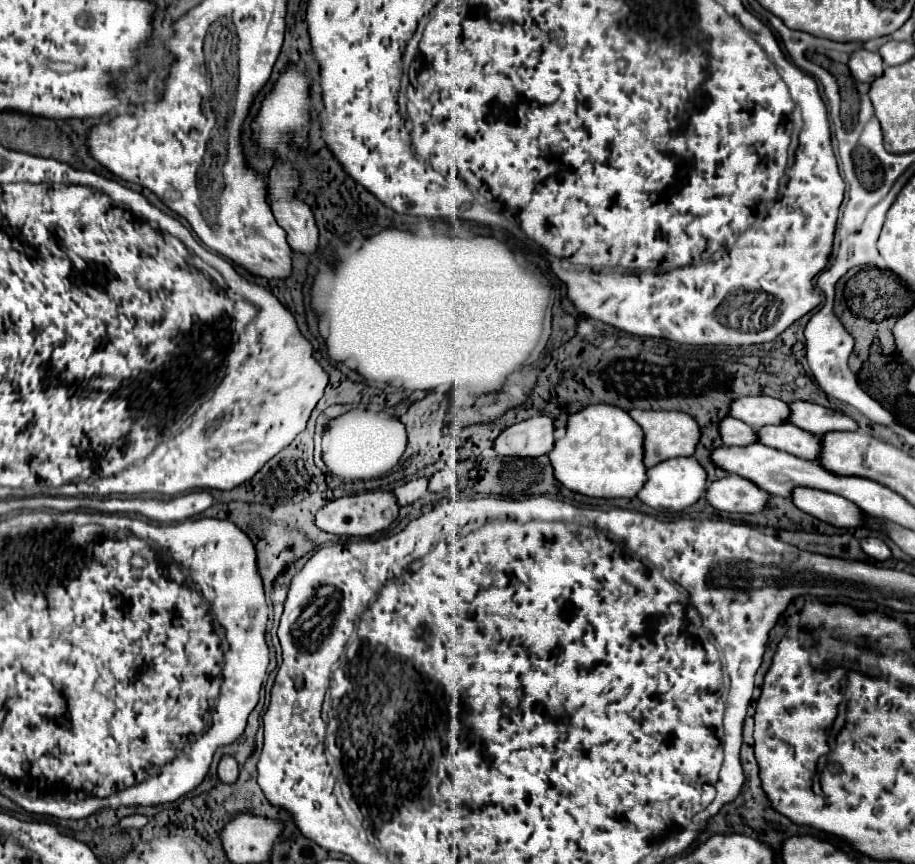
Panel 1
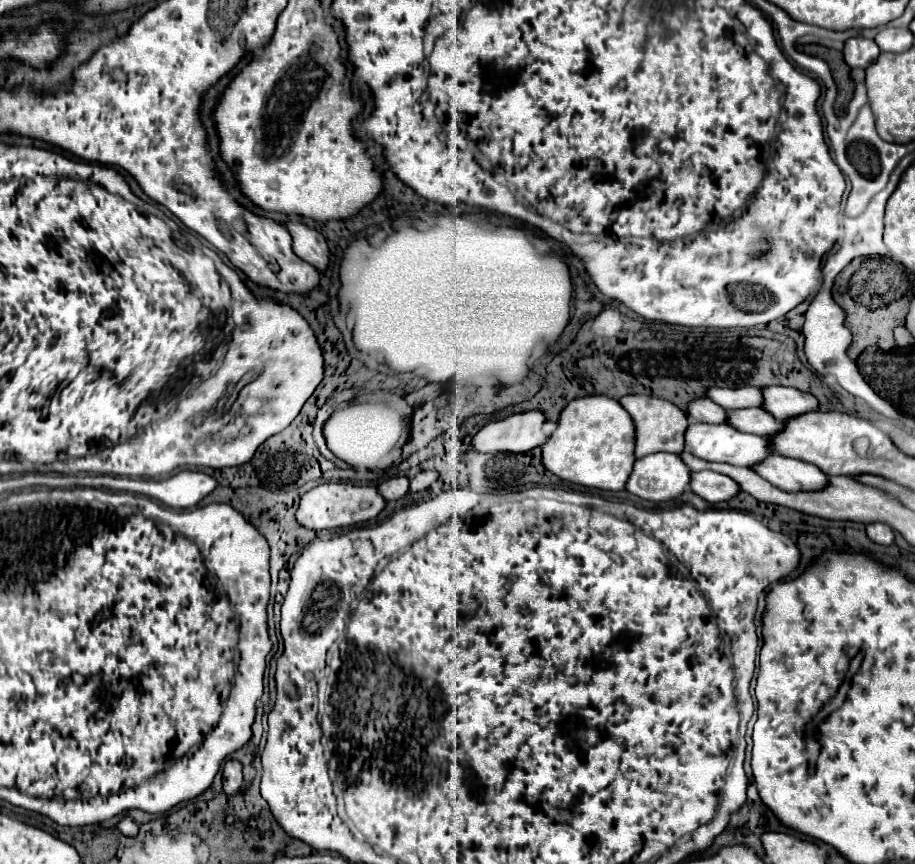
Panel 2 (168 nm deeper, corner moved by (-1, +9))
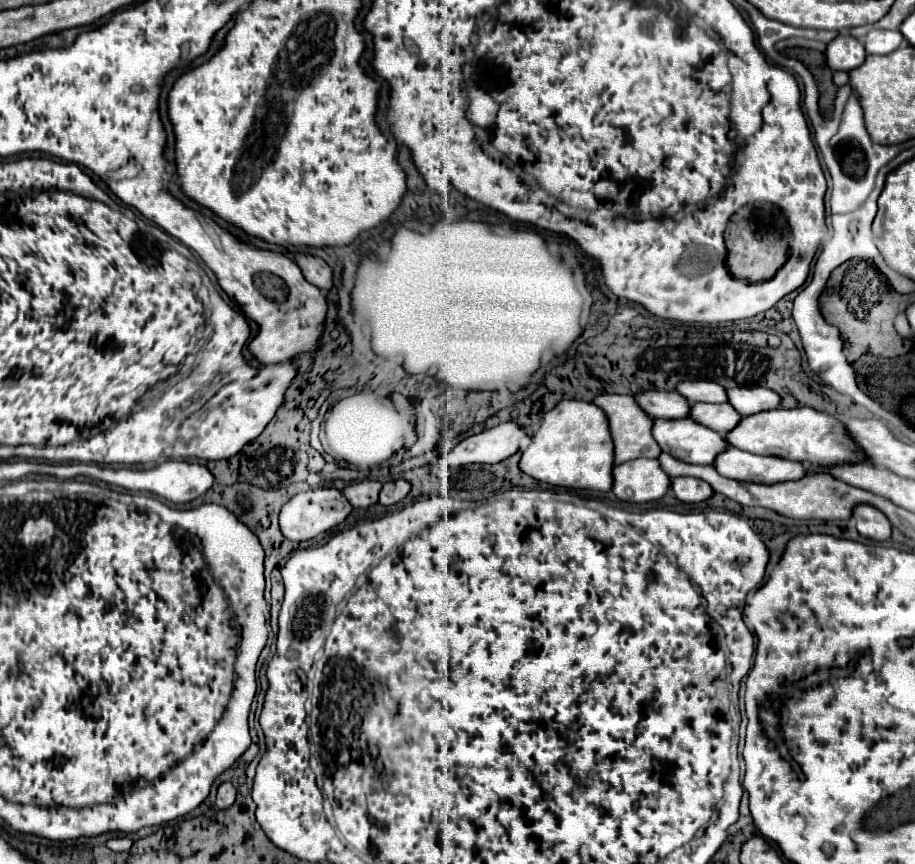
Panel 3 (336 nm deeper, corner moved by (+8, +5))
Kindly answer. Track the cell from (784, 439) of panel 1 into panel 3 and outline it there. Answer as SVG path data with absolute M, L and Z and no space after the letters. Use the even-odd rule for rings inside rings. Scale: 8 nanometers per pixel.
M691 403L689 417L717 433L731 431L731 427L735 427L735 423L741 419L741 415L729 403Z

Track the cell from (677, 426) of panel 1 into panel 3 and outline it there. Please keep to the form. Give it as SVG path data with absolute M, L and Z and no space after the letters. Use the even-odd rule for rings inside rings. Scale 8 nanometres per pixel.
M599 395L593 399L593 403L605 411L607 421L609 421L609 433L615 445L615 465L637 459L637 457L649 457L649 459L657 459L661 449L655 443L653 435L651 435L651 423L653 419L643 415L643 411L639 411L639 405L635 403L635 399L631 395Z

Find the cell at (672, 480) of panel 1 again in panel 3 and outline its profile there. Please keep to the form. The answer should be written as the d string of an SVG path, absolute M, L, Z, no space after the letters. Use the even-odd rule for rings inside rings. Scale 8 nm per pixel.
M635 459L613 467L613 493L627 503L647 503L661 499L671 477L661 469L657 459Z

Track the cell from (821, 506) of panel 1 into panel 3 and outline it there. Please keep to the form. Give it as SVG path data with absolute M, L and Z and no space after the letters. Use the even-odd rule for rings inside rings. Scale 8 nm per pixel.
M727 447L723 453L719 453L713 461L713 467L723 477L753 483L779 483L787 479L801 479L807 473L803 463L753 455L735 447Z

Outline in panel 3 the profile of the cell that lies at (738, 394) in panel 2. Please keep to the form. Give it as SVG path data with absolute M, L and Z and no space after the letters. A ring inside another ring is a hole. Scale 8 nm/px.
M681 381L675 387L689 403L705 401L705 403L725 403L725 389L713 381Z

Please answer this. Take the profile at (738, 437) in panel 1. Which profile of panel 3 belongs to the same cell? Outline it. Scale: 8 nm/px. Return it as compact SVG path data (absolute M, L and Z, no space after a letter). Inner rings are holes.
M639 391L635 395L637 405L649 417L661 419L681 419L687 417L689 403L677 391Z

